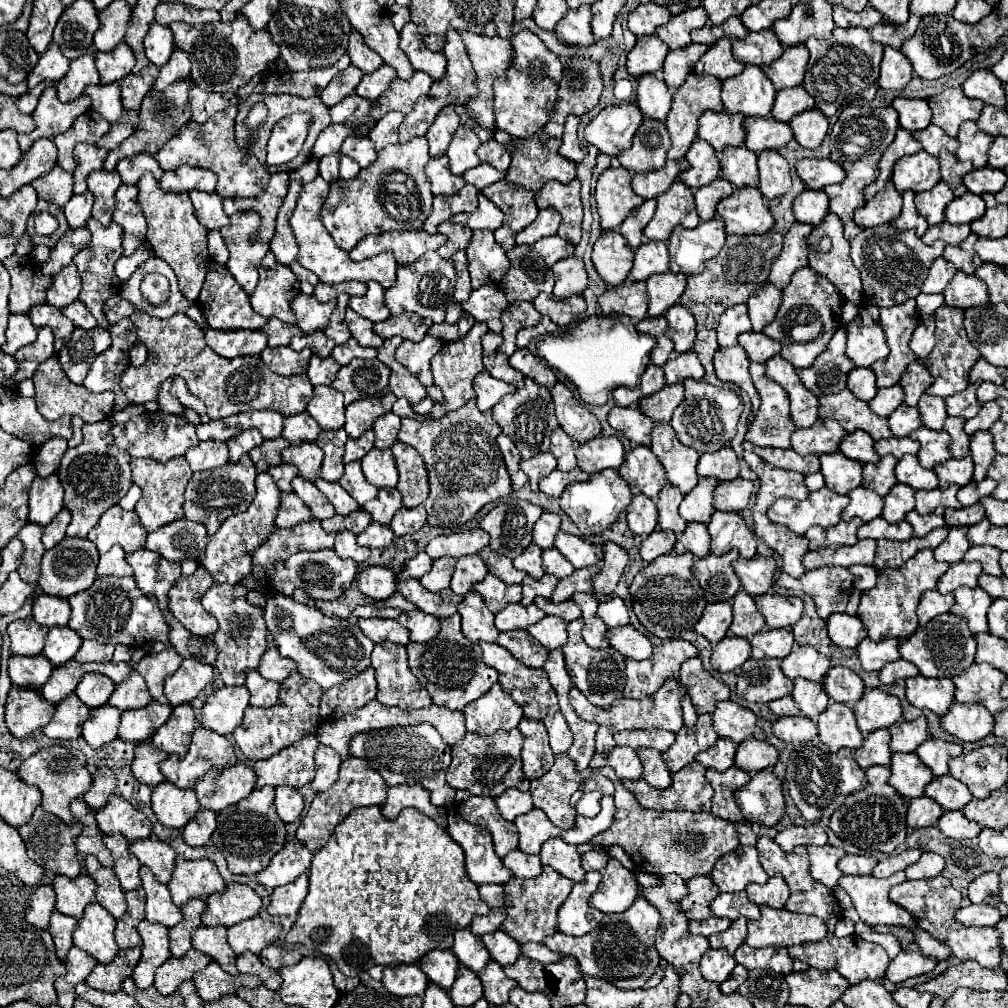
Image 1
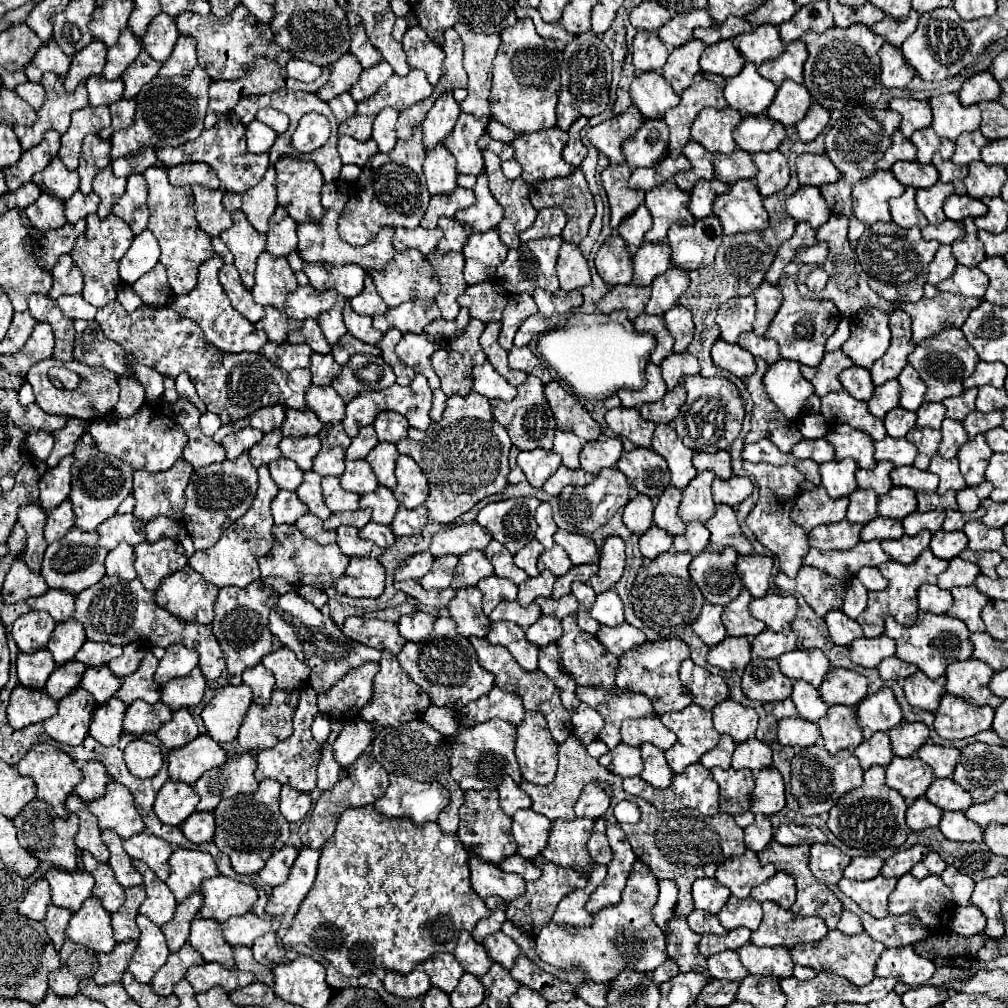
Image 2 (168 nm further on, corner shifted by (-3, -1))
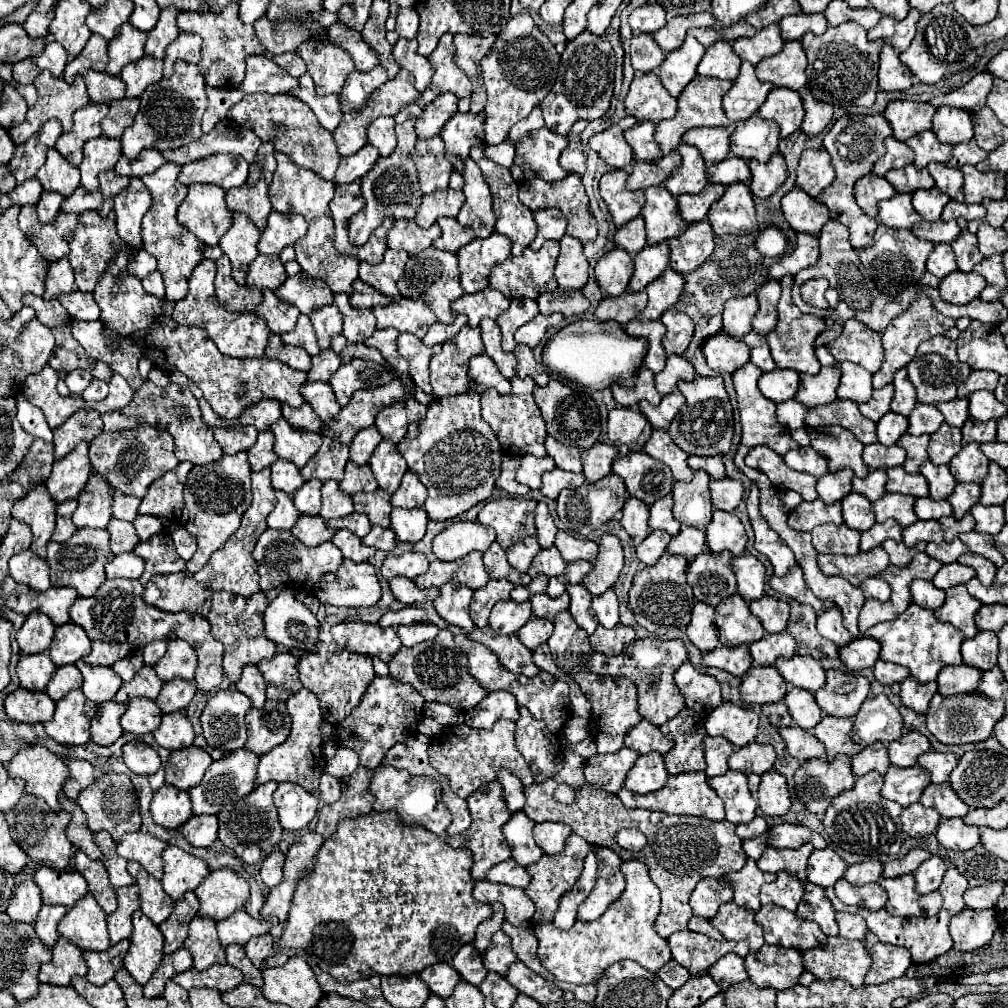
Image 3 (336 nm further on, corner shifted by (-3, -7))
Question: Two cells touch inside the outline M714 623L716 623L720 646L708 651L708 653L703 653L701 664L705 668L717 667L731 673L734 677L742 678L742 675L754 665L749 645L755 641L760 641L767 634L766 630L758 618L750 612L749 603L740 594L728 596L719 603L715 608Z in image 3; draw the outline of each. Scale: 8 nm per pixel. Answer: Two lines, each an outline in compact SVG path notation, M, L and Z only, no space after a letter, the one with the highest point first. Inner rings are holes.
M740 594L728 596L719 603L715 608L714 623L719 644L726 647L749 646L767 634Z
M720 645L715 647L712 651L703 653L701 664L705 668L723 669L737 678L742 678L742 675L754 665L747 645L739 645L739 647Z

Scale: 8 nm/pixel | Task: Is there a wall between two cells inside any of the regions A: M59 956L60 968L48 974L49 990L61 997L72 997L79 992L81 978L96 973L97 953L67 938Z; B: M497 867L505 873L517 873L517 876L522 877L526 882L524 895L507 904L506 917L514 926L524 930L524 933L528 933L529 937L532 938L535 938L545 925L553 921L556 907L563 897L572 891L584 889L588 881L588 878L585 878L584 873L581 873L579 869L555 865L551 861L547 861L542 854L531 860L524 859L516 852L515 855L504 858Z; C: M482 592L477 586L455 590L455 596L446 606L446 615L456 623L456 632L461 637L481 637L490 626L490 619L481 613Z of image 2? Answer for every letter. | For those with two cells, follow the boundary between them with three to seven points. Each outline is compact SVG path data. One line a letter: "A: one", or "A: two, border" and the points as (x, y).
A: one
B: two, border (532, 860), (531, 862), (540, 873), (535, 880), (526, 882)
C: one

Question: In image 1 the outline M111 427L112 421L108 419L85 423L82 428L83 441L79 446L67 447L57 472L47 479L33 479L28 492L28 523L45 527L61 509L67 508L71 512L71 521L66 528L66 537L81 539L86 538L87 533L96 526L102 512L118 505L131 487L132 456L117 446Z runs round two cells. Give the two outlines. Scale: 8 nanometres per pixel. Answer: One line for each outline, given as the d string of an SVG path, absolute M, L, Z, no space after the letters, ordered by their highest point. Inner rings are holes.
M108 419L100 420L99 422L94 422L94 423L85 423L82 428L83 441L81 441L81 444L73 448L67 447L67 450L63 453L63 456L61 457L59 469L57 470L56 473L57 473L57 477L59 477L59 483L61 483L62 488L64 488L64 508L67 508L67 510L71 512L71 521L66 528L66 537L68 539L86 538L87 533L90 532L90 530L92 530L94 526L96 526L102 512L107 511L107 509L109 509L113 505L118 505L118 502L121 501L121 498L123 498L123 496L127 494L127 491L131 487L132 471L130 467L130 459L132 458L132 456L128 454L128 452L117 446L116 441L113 439L112 432L110 431L111 427L112 427L112 421L109 421Z
M57 473L47 479L35 477L28 492L28 523L45 527L64 508L64 488Z

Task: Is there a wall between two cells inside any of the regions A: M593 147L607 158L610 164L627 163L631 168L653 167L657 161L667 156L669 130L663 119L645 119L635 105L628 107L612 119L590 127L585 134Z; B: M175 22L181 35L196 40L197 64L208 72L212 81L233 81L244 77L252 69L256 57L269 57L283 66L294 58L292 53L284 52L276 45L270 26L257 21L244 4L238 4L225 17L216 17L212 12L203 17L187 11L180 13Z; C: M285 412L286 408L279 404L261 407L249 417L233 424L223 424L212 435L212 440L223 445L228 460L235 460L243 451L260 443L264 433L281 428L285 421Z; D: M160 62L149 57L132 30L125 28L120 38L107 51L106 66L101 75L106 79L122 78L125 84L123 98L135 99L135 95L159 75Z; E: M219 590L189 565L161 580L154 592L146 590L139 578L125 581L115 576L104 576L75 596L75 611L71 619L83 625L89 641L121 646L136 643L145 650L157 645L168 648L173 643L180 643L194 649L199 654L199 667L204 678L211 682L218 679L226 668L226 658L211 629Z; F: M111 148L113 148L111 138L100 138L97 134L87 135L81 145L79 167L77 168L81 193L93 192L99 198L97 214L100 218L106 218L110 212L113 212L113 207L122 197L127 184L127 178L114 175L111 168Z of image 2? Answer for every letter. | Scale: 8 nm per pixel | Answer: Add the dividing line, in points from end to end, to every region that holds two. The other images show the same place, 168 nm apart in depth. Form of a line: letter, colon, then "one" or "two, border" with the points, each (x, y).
A: two, border (645, 119), (621, 145), (625, 161)
B: one
C: two, border (263, 433), (258, 428), (246, 426), (229, 432), (221, 442)
D: two, border (143, 50), (124, 69), (120, 75), (121, 77)
E: two, border (153, 592), (153, 598), (157, 604), (180, 618), (210, 625)
F: two, border (110, 166), (108, 165), (103, 168), (92, 179), (93, 191)

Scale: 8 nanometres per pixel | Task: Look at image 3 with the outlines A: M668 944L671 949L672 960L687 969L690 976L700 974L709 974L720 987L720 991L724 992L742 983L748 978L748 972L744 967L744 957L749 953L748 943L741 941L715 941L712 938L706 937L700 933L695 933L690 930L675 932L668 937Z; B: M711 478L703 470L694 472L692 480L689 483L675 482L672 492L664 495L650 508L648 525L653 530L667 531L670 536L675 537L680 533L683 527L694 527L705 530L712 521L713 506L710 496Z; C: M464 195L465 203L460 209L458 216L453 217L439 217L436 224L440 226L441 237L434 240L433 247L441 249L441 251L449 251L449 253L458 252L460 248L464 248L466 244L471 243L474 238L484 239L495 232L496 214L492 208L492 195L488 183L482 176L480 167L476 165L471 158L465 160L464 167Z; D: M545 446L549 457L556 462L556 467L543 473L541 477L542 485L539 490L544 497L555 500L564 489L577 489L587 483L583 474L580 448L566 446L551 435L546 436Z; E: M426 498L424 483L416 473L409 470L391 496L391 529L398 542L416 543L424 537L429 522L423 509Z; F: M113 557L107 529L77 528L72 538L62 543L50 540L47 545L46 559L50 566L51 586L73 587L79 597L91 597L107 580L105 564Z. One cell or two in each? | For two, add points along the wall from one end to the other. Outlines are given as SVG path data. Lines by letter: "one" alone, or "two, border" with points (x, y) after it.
A: two, border (743, 958), (738, 954), (728, 952), (718, 958), (706, 972)
B: two, border (671, 492), (673, 498), (672, 514), (683, 526)
C: two, border (455, 217), (463, 225), (467, 226), (475, 237)
D: two, border (556, 466), (572, 472), (582, 473)
E: two, border (393, 507), (408, 508), (422, 508)
F: one

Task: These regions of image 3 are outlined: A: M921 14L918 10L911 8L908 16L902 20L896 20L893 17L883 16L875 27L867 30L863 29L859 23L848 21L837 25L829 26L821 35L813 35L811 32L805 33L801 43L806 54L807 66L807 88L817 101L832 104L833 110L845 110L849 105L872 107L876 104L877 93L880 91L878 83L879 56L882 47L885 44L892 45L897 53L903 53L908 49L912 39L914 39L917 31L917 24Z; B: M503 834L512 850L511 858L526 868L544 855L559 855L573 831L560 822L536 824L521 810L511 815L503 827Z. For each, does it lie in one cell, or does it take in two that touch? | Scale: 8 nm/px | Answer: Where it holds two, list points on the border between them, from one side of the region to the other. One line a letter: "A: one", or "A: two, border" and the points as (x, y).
A: two, border (867, 30), (866, 36), (869, 40), (880, 39), (885, 43)
B: two, border (536, 824), (532, 829), (533, 840), (545, 854)

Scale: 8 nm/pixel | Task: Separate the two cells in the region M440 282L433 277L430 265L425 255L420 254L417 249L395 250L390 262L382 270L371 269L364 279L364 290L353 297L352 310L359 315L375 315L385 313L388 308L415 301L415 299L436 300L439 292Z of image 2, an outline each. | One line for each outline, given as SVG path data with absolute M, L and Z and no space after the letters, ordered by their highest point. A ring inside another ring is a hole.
M417 249L395 250L392 259L382 270L371 269L368 274L372 277L373 285L388 308L415 299L436 300L440 288L440 282L437 281L437 277L433 277L425 255L420 254Z
M366 274L364 279L364 290L360 294L350 300L352 310L359 313L359 315L369 315L372 318L375 315L381 315L388 310L376 287L373 285L372 277Z

